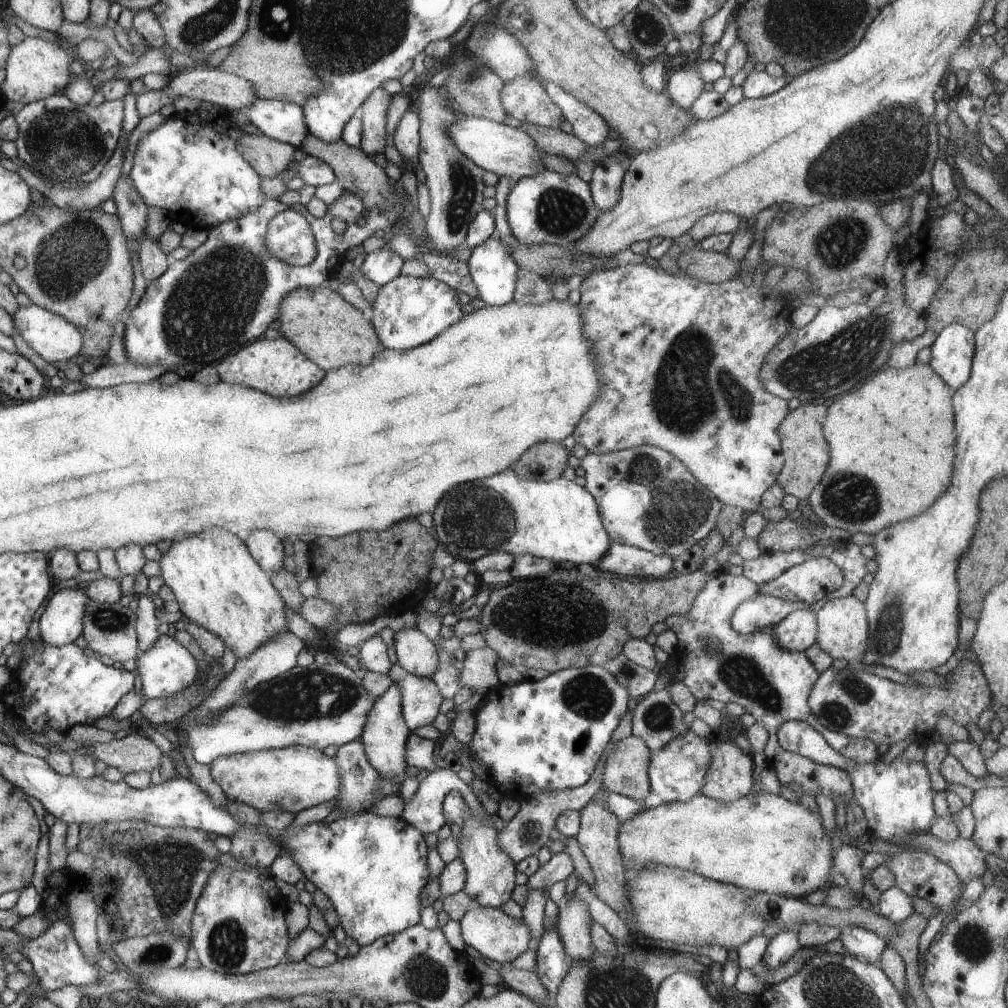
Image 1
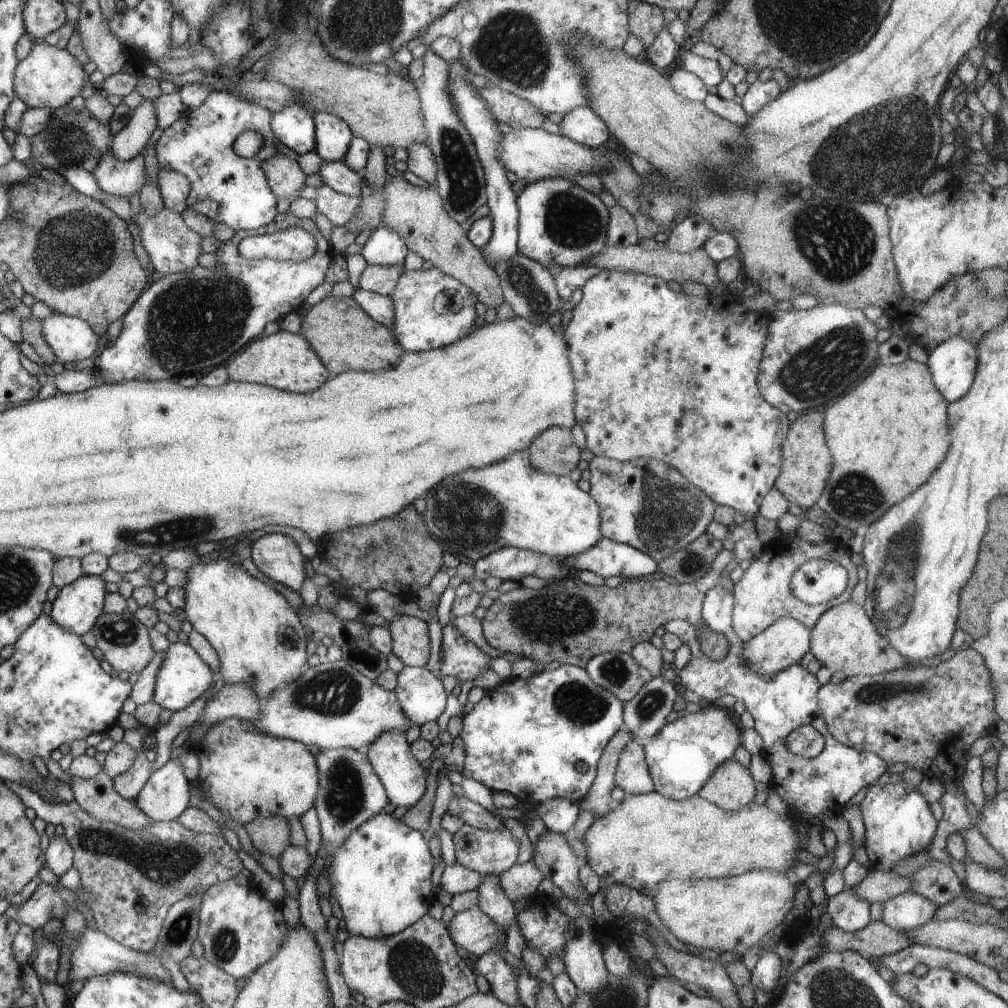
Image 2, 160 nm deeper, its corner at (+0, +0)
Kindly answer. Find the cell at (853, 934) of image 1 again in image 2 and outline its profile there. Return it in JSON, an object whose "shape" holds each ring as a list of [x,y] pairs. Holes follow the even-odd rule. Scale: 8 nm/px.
{"shape":[[[845,886],[835,896],[827,897],[826,910],[836,927],[846,932],[854,932],[871,921],[870,905],[854,887]]]}

